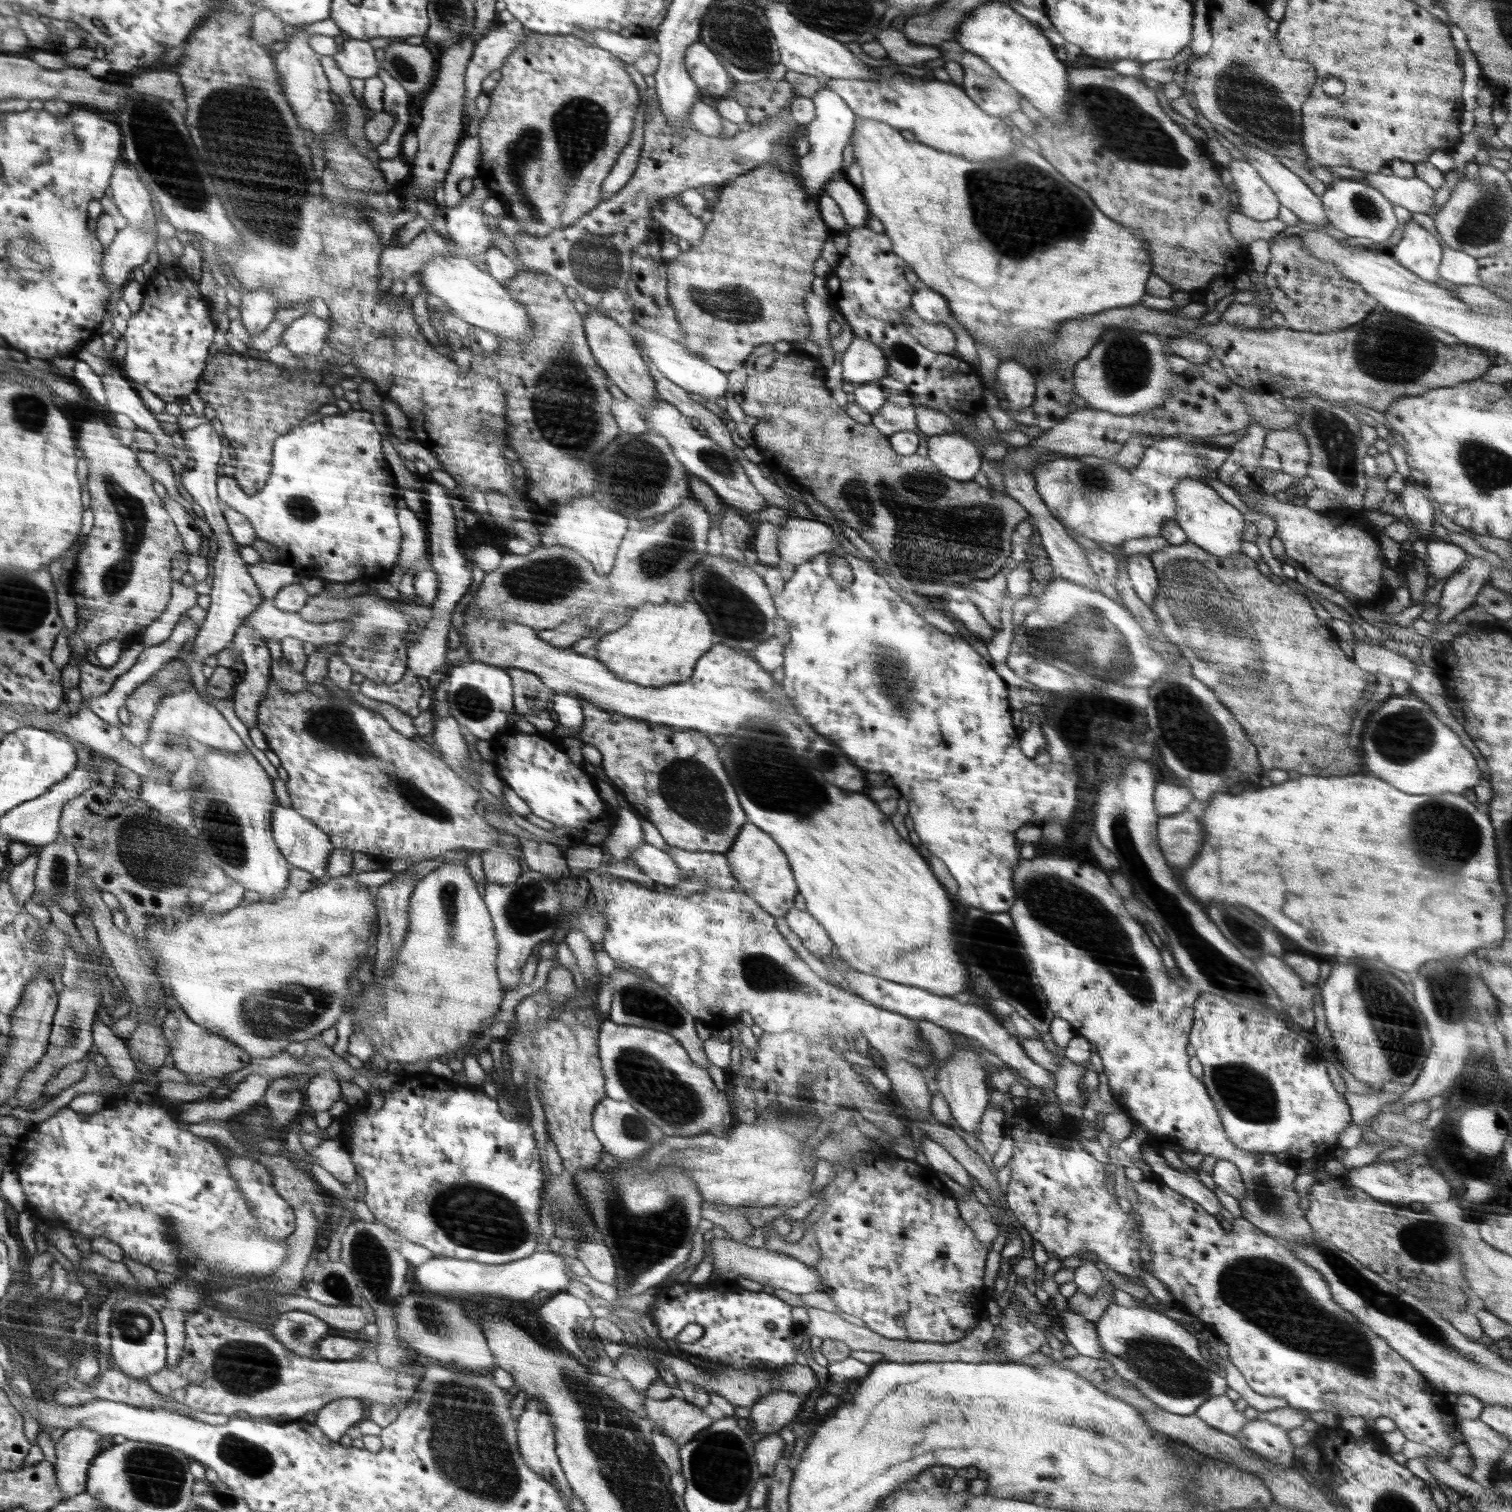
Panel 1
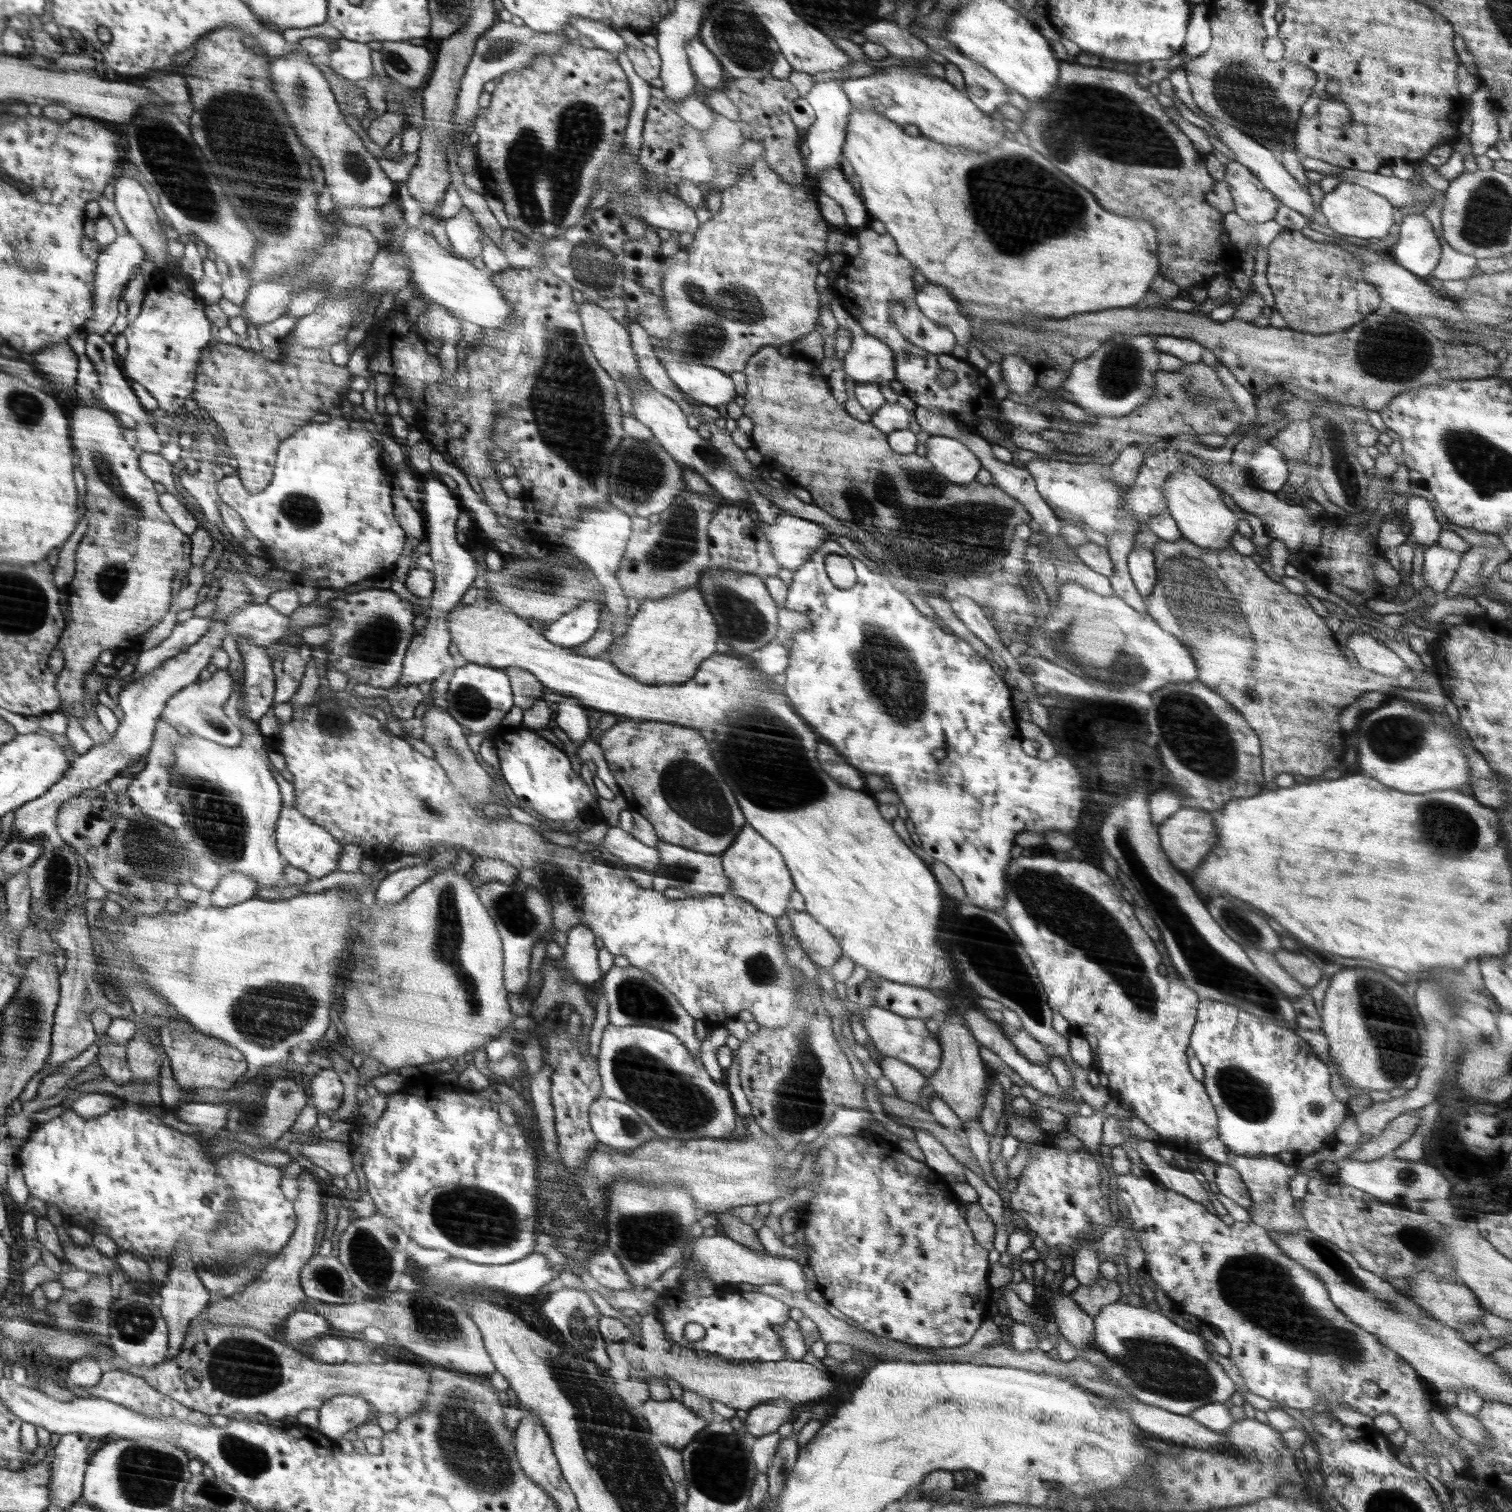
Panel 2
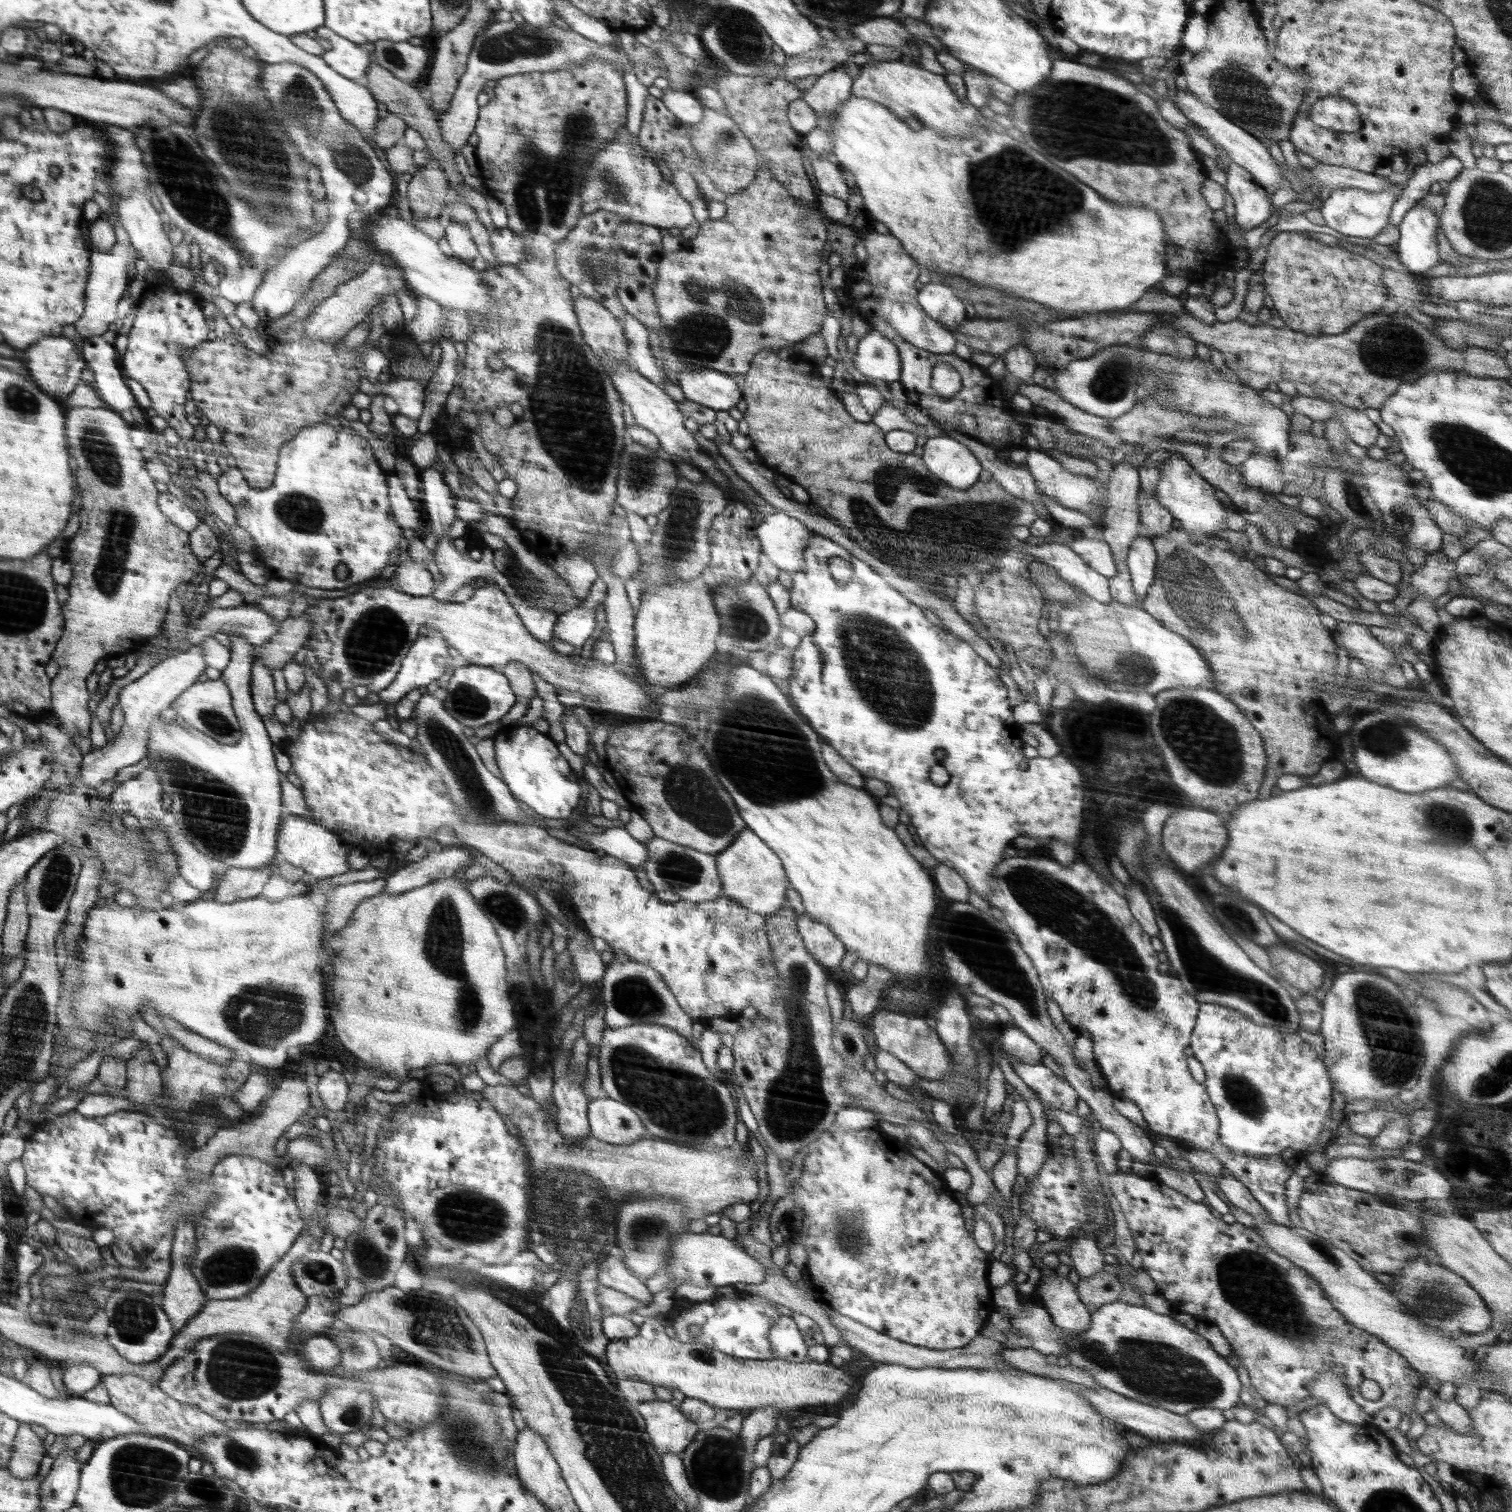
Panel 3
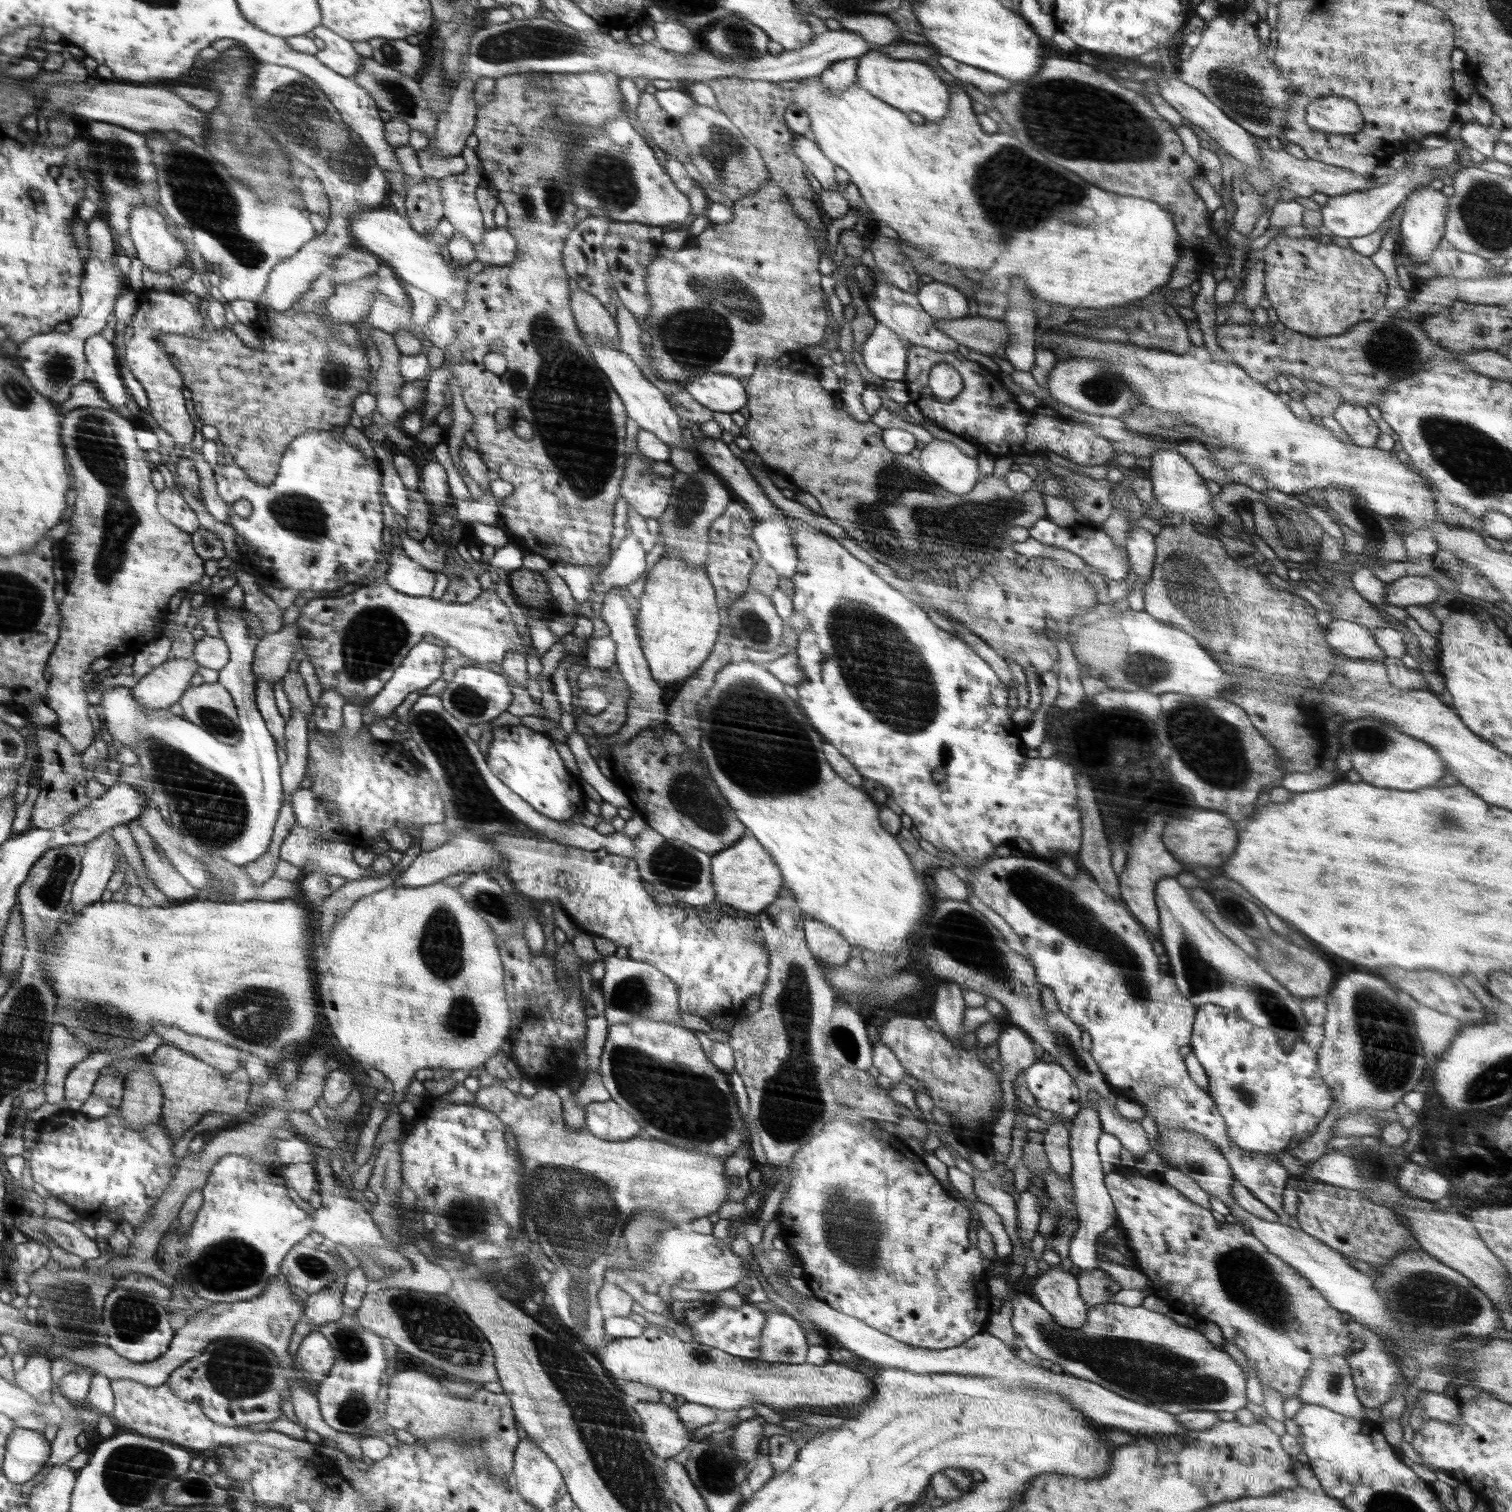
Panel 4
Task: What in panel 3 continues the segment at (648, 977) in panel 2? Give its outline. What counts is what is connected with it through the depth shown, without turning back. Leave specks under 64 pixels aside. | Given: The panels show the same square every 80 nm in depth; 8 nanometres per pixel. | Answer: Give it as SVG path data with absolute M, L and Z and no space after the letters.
M613 959L606 967L602 982L605 1024L608 1027L630 1026L634 1023L652 1023L667 1026L686 1038L691 1038L694 1019L677 1003L674 993L660 980L650 966L636 962L618 962Z

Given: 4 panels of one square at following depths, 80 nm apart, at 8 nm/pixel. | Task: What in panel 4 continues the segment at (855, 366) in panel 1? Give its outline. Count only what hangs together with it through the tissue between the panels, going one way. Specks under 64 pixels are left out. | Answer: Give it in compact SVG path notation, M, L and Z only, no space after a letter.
M877 322L864 343L863 363L869 372L884 381L903 381L911 345L914 344L897 335L885 324Z

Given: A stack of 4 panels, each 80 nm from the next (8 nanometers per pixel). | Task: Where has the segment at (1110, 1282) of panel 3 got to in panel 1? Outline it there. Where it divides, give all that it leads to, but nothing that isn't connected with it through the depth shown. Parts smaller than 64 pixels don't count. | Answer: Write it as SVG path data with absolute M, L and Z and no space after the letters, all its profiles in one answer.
M1104 1285L1093 1295L1076 1291L1072 1297L1067 1298L1068 1308L1072 1312L1084 1316L1084 1319L1096 1323L1104 1315L1106 1307L1114 1302L1113 1290L1110 1285Z

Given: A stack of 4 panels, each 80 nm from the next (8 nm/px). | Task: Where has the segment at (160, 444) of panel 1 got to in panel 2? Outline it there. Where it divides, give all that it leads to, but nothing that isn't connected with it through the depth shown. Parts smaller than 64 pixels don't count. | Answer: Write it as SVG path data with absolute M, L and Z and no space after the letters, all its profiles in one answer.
M90 334L86 337L86 356L93 363L100 382L100 400L104 408L128 414L136 423L155 427L157 419L143 408L136 394L130 388L130 380L116 366L114 347L106 343L102 335Z

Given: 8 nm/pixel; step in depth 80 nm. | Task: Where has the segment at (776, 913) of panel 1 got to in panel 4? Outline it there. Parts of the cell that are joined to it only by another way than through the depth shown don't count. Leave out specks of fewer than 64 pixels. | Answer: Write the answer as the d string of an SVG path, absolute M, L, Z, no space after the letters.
M749 831L734 846L717 854L714 853L710 869L712 869L716 903L729 905L738 911L745 911L752 915L762 913L762 910L770 907L772 902L776 902L780 896L780 889L785 887L778 865Z

